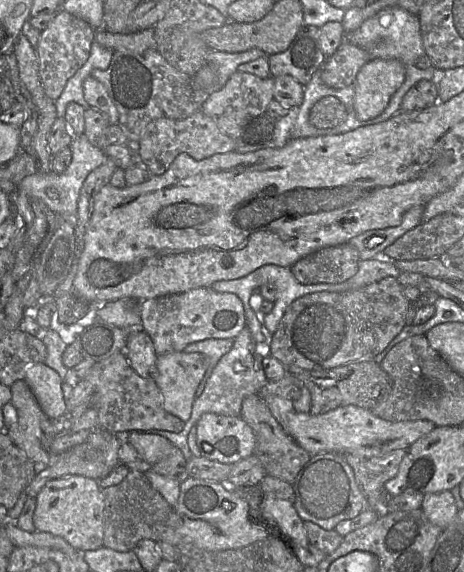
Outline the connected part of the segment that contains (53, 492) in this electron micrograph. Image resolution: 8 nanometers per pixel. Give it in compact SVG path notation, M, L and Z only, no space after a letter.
M69 475L48 481L36 496L33 522L37 531L60 536L79 552L102 547L104 498L99 480Z

